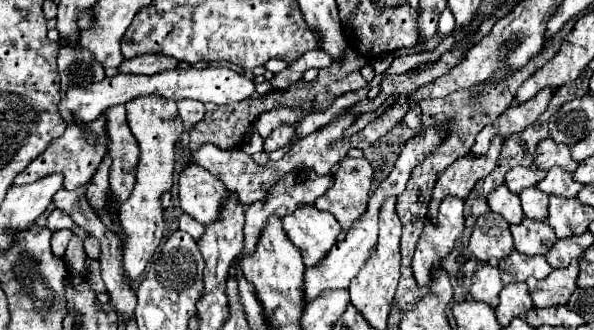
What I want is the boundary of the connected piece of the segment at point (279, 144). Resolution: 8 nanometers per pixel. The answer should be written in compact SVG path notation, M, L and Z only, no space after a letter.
M281 124L265 138L265 150L277 150L287 146L295 138L295 124Z

